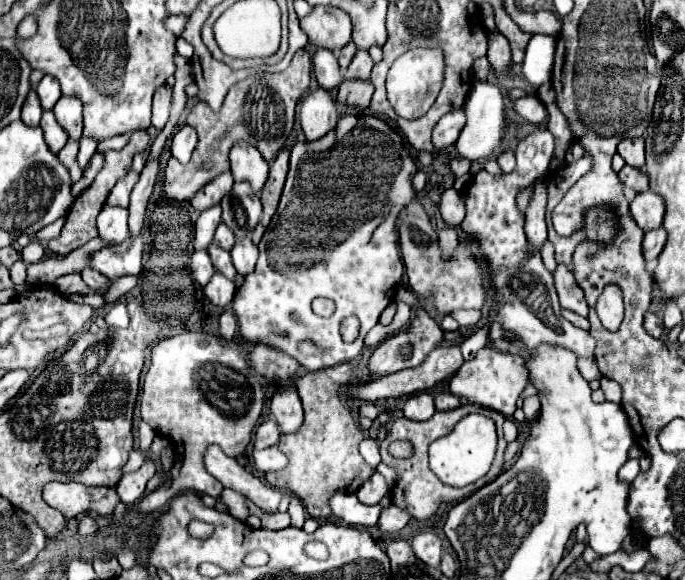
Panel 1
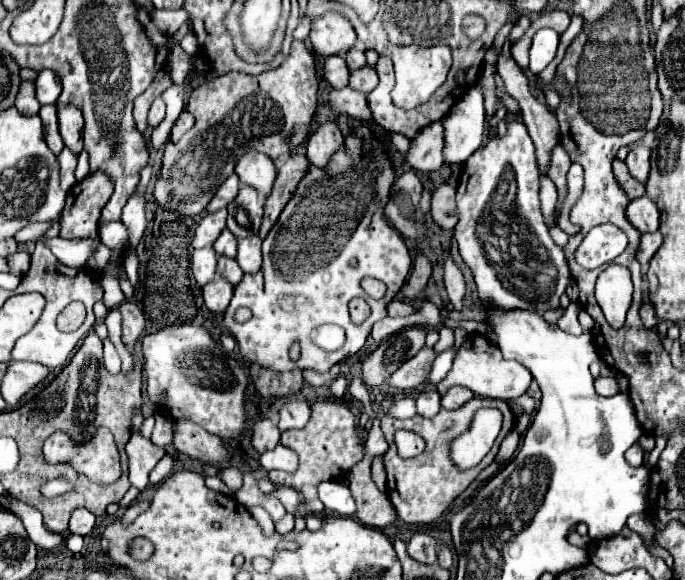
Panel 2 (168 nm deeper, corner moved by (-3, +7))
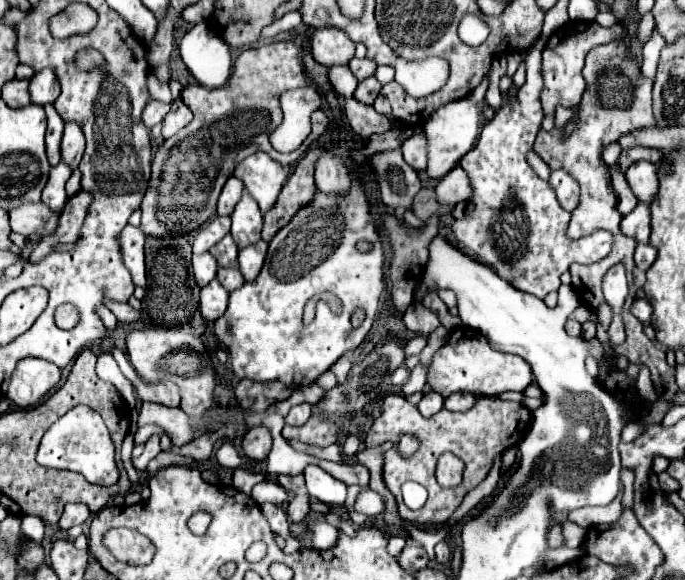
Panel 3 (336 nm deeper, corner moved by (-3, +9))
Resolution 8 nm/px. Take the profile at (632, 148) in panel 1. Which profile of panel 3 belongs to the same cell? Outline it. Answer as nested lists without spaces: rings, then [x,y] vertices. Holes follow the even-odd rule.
[[[646,161],[632,163],[626,171],[626,181],[634,191],[634,195],[638,197],[638,201],[644,203],[650,203],[658,191],[658,177],[654,163],[646,163]]]

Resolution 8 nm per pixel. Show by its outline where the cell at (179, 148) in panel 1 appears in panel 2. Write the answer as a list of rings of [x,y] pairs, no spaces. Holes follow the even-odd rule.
[[[182,111],[180,113],[180,117],[176,119],[176,123],[174,123],[174,127],[172,127],[172,131],[170,131],[170,141],[178,141],[190,127],[194,125],[194,117],[192,117],[192,113],[188,113],[188,111]]]

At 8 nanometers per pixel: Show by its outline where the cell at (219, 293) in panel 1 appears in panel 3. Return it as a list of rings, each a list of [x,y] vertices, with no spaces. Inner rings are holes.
[[[212,279],[202,291],[200,291],[200,311],[206,321],[216,321],[220,315],[224,315],[228,305],[228,291],[218,283],[218,279]]]

